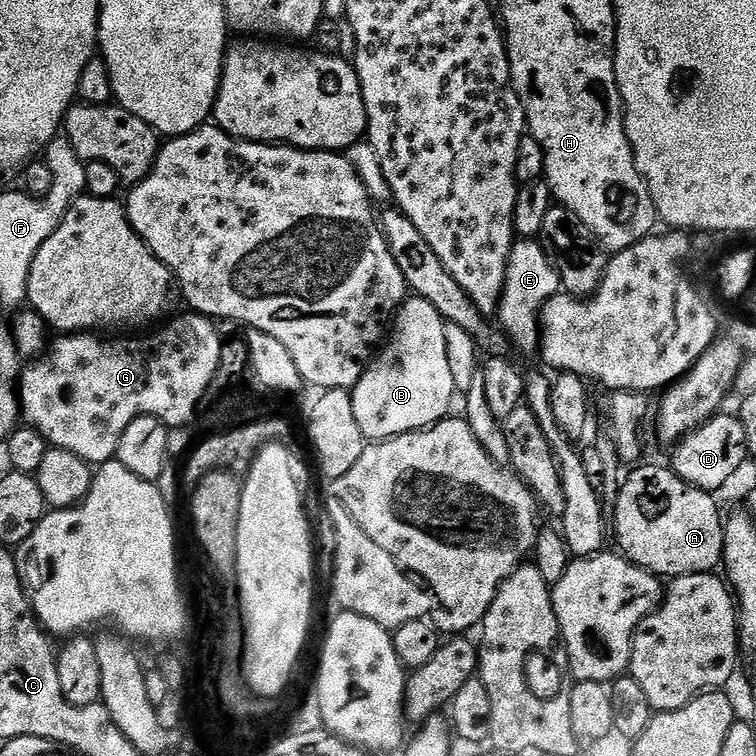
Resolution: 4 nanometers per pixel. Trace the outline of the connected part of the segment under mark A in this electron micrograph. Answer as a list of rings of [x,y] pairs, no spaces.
[[[643,464],[633,467],[623,477],[620,492],[616,495],[614,507],[616,507],[617,546],[615,547],[630,563],[661,578],[675,578],[703,572],[715,573],[724,559],[725,521],[725,517],[720,516],[722,508],[715,495],[690,486],[685,480],[678,478],[678,474],[672,471],[671,467]]]

